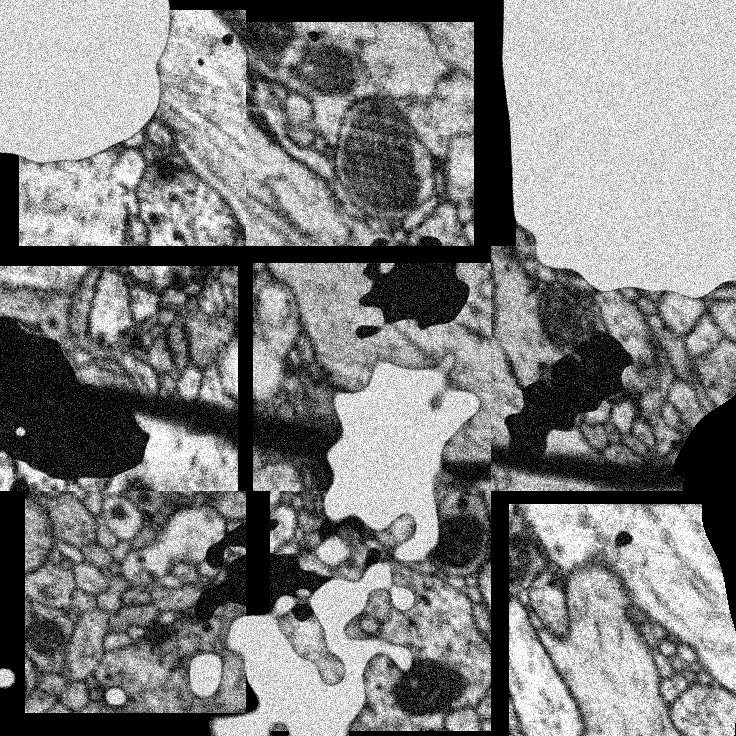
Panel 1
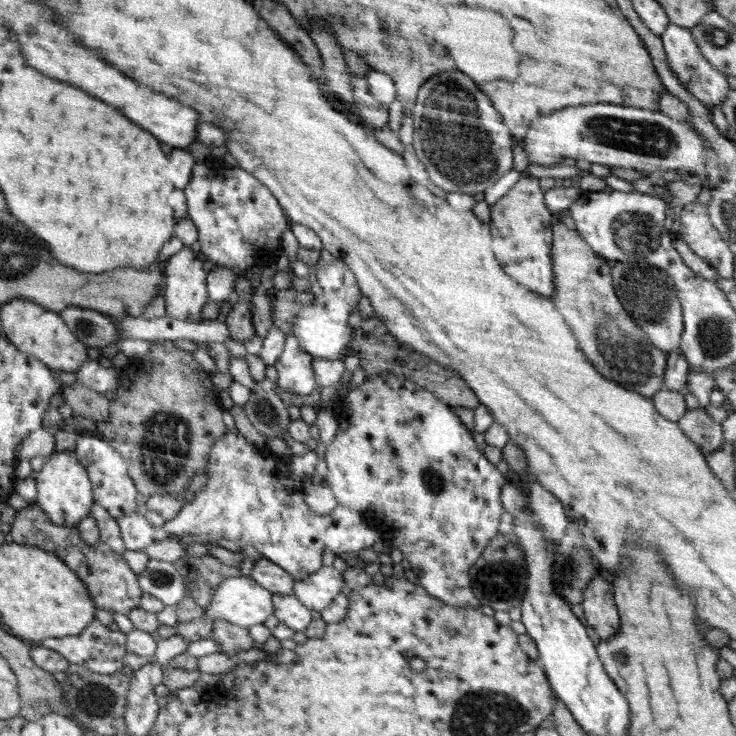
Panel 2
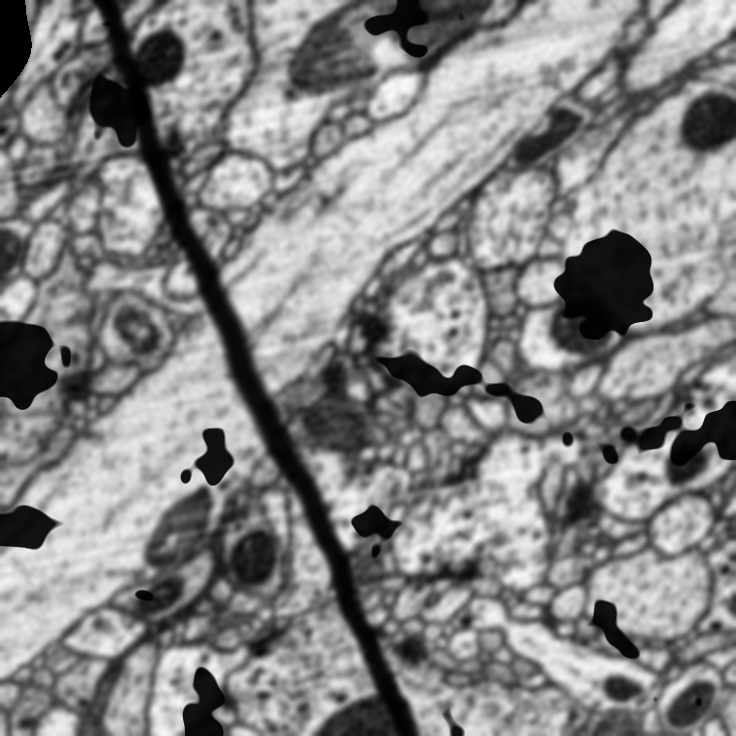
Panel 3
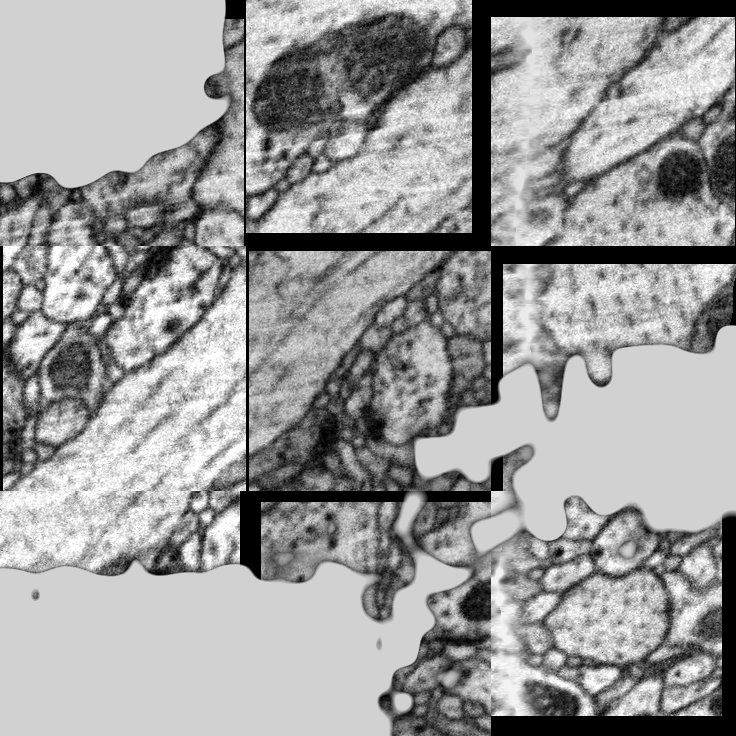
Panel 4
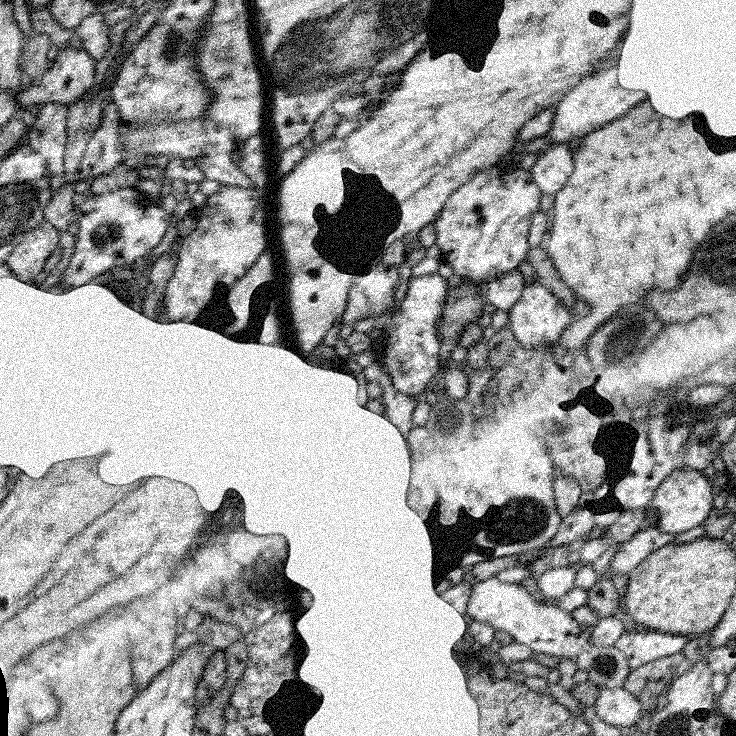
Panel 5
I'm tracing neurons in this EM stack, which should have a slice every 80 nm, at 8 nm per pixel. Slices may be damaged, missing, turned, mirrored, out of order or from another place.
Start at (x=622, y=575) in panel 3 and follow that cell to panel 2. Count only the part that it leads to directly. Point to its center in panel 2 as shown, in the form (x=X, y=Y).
(x=37, y=596)

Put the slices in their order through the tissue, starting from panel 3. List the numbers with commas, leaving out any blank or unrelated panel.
3, 4, 5, 1, 2

